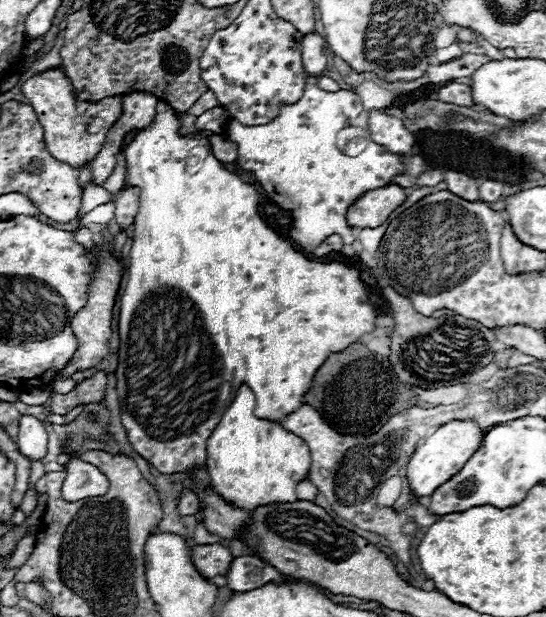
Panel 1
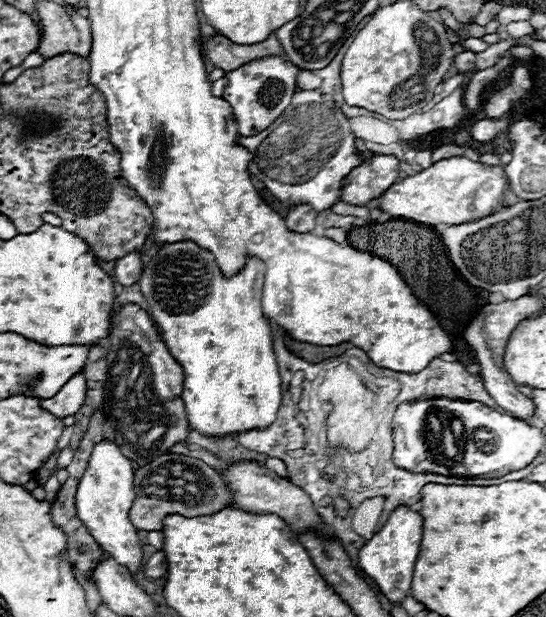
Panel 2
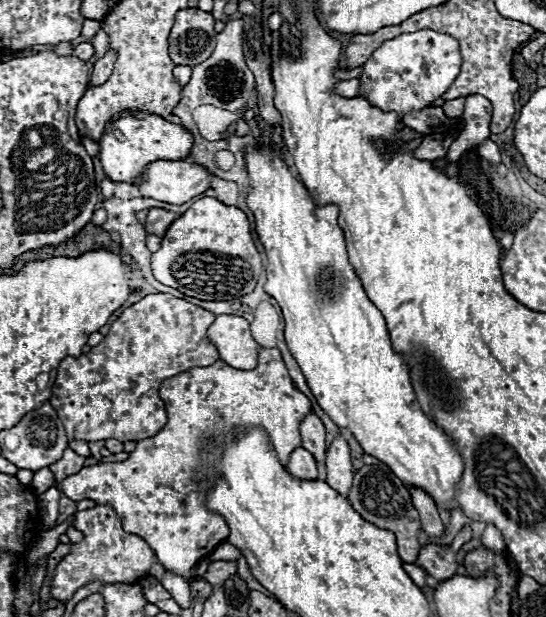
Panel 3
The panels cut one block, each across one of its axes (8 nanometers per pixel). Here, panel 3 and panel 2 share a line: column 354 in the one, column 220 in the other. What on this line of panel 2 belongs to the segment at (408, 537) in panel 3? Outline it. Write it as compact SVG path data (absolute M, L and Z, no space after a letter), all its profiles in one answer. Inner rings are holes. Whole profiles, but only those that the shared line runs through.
M164 454L152 464L138 468L134 472L136 500L130 508L130 522L138 530L162 530L164 518L170 514L180 514L186 518L210 516L228 506L234 506L234 496L222 480L222 474L198 458L188 458L182 454Z

